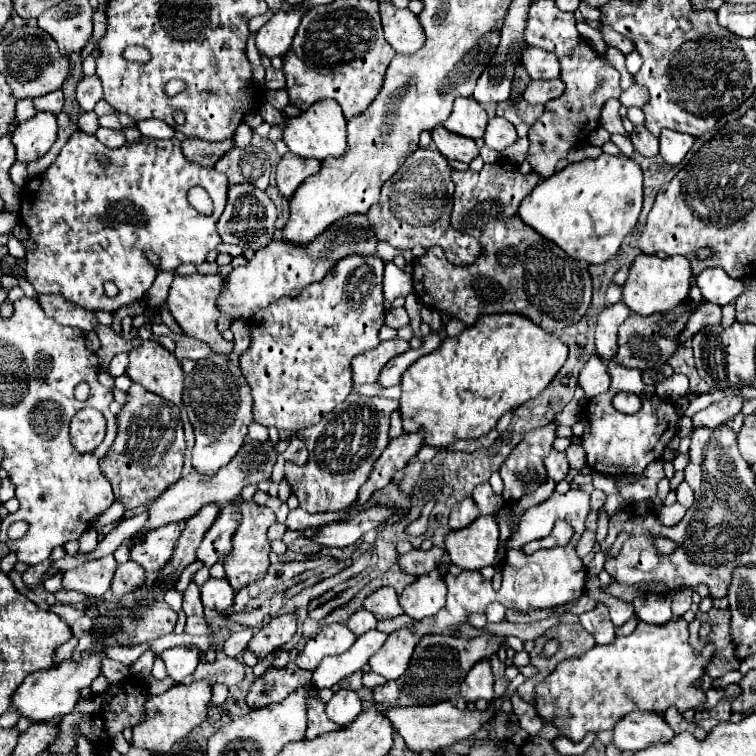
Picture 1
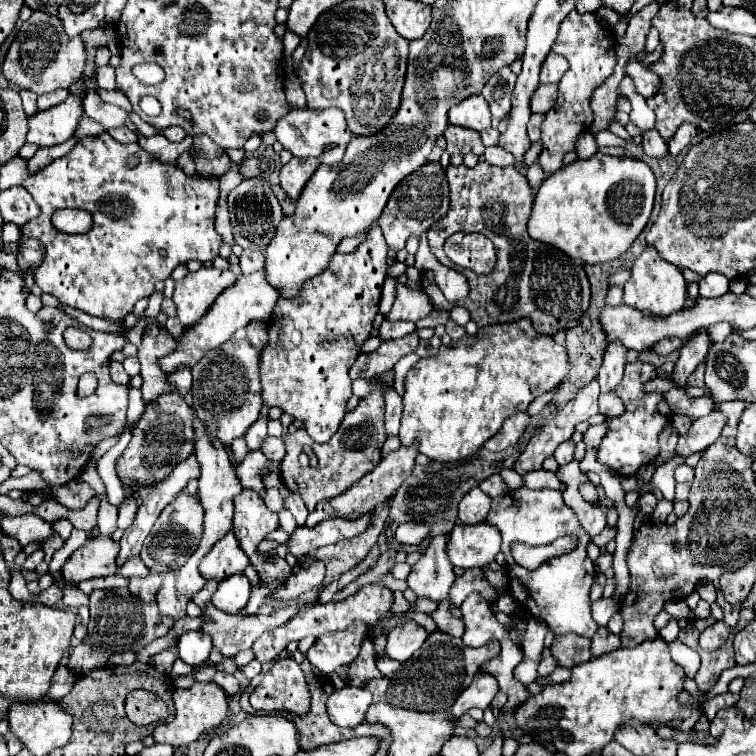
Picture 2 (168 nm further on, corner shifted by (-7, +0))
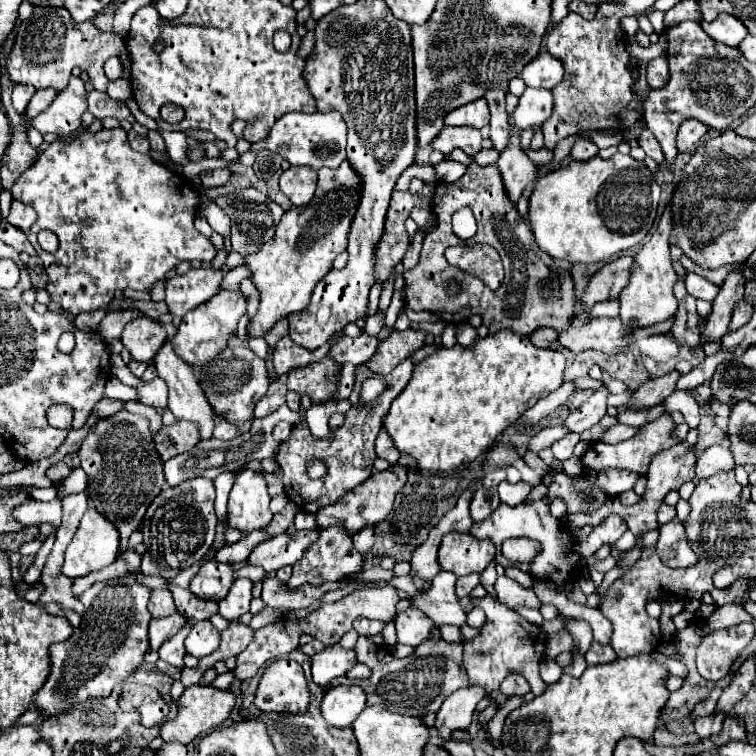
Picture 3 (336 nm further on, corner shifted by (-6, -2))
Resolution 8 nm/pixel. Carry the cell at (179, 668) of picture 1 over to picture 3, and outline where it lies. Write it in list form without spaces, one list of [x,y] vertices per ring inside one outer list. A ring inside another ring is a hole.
[[[208,620],[196,622],[190,634],[186,636],[186,652],[196,658],[212,654],[218,648],[218,644],[220,644],[220,632]]]

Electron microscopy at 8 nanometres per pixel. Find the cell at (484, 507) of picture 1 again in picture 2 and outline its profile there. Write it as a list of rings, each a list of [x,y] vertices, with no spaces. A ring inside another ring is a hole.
[[[493,474],[493,476],[489,476],[487,480],[483,480],[483,482],[479,484],[479,488],[481,488],[483,492],[489,492],[491,498],[499,498],[499,496],[503,496],[503,492],[509,492],[507,484],[503,482],[503,478],[501,478],[499,474]]]

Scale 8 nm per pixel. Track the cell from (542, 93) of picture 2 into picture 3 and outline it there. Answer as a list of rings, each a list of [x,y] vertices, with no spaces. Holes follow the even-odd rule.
[[[526,88],[520,96],[520,104],[514,110],[514,124],[520,130],[530,126],[542,126],[552,114],[552,92],[544,88]]]

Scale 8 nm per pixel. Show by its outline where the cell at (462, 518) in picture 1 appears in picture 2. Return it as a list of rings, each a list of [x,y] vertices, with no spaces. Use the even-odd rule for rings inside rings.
[[[475,486],[471,492],[467,492],[467,496],[463,496],[459,504],[459,520],[463,524],[481,524],[485,522],[489,508],[491,508],[491,498],[481,488]]]

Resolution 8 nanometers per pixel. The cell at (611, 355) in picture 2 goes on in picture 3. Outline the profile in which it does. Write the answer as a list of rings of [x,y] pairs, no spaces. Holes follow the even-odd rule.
[[[606,384],[600,386],[598,390],[594,390],[594,394],[590,396],[590,400],[586,400],[578,410],[574,410],[564,424],[572,430],[572,432],[584,432],[590,426],[598,424],[602,420],[602,416],[606,414],[606,398],[608,398],[608,388]]]

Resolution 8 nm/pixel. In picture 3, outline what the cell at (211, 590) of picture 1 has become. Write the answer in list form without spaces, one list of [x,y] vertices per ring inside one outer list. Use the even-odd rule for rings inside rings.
[[[238,578],[230,588],[228,596],[222,598],[222,602],[218,602],[218,614],[228,622],[234,622],[250,610],[250,600],[252,600],[252,580]]]

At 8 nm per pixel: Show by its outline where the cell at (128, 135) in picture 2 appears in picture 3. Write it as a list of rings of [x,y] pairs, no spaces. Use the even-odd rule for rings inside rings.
[[[134,130],[128,132],[128,138],[130,138],[130,148],[132,148],[132,150],[136,150],[136,152],[140,152],[140,154],[148,154],[148,152],[150,152],[150,142],[148,142],[148,138],[136,134]]]

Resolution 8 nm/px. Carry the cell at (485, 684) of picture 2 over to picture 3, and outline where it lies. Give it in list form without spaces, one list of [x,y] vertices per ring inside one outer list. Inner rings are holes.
[[[466,686],[448,696],[442,708],[436,712],[436,728],[444,740],[450,738],[450,732],[456,728],[468,728],[472,722],[474,708],[488,694],[482,686]]]

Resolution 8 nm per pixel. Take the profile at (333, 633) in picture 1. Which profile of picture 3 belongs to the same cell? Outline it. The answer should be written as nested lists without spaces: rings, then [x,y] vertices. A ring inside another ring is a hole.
[[[340,644],[326,646],[312,656],[312,678],[320,686],[328,686],[332,678],[344,676],[356,664],[354,650],[344,650]]]

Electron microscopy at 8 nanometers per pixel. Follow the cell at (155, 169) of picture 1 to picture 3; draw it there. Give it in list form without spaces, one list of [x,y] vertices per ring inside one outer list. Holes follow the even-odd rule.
[[[122,128],[100,130],[96,134],[84,132],[68,146],[58,140],[52,142],[38,156],[34,166],[18,176],[18,182],[14,182],[10,192],[16,200],[32,204],[38,212],[38,220],[30,228],[28,240],[44,266],[48,262],[46,292],[74,316],[106,308],[116,290],[150,292],[152,286],[180,262],[204,262],[214,260],[216,256],[212,240],[194,228],[194,216],[199,209],[197,190],[186,182],[184,176],[176,176],[166,166],[152,162],[150,156],[134,152],[128,146],[126,132]],[[44,228],[52,230],[60,240],[56,254],[46,254],[36,240],[36,232]]]

